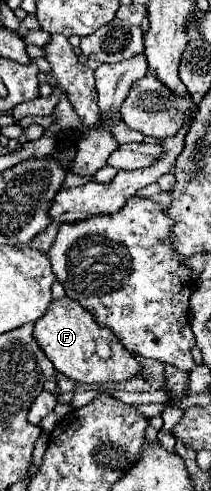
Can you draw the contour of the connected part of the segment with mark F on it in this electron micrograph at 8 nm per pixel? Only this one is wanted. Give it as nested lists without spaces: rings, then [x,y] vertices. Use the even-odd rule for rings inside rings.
[[[62,297],[48,305],[46,315],[34,323],[34,337],[44,349],[46,357],[54,363],[56,371],[78,383],[120,383],[140,371],[134,355],[124,345],[120,345],[120,341],[106,327],[98,327],[94,317],[70,297]]]

